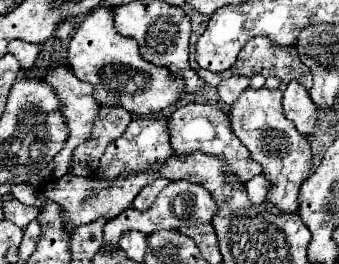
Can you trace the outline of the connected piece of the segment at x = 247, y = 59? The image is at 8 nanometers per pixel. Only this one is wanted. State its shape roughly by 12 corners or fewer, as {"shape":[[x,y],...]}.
{"shape":[[253,37],[225,73],[199,71],[207,85],[233,75],[299,81],[309,89],[313,75],[295,47]]}

